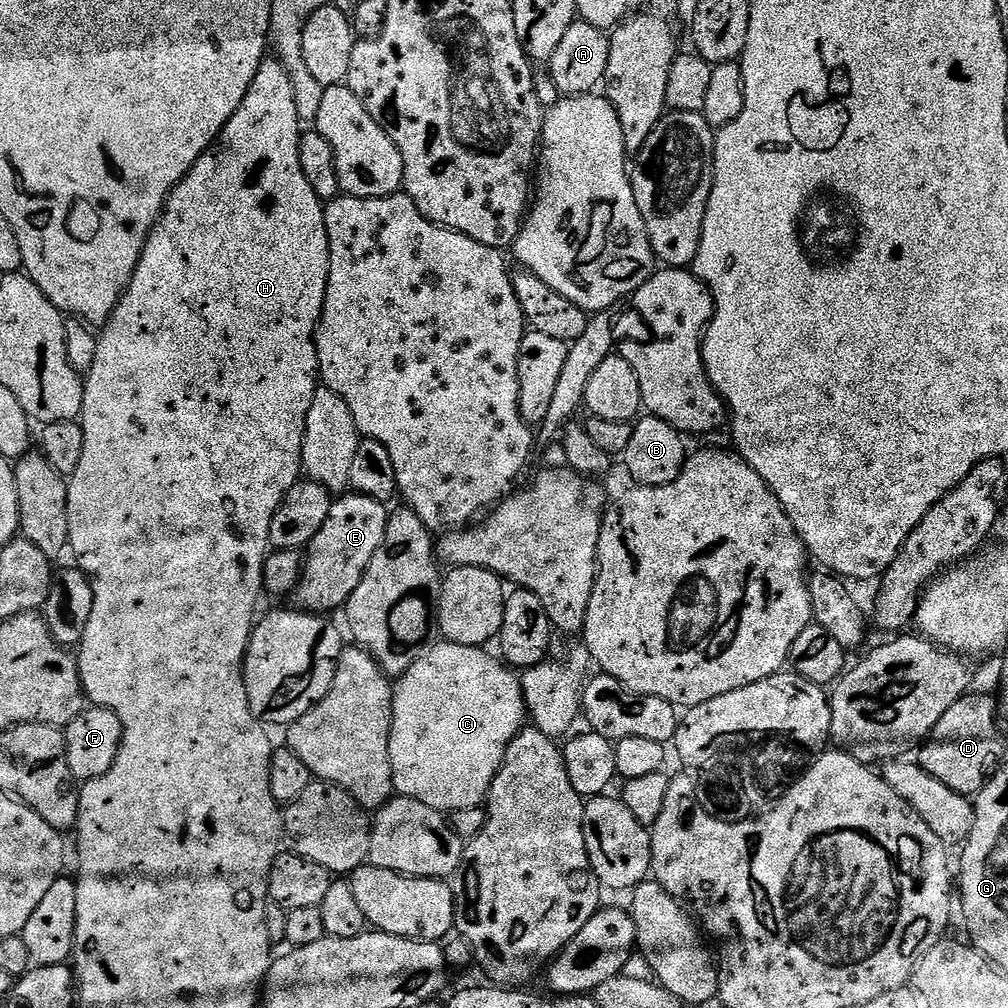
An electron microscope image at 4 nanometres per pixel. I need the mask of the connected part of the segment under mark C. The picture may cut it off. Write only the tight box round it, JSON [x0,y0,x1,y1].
[390,642,526,814]

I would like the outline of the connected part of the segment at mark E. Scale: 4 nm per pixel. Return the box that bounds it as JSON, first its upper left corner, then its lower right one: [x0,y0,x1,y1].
[294,492,389,614]

